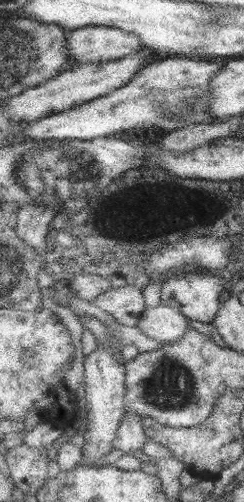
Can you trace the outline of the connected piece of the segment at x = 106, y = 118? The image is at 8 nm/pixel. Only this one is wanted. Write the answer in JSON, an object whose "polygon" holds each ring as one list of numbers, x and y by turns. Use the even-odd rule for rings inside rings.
{"polygon":[[180,56,180,57,174,57,174,58,167,58,165,60,151,60,151,62,148,62,147,66,145,66,143,68,143,70,139,71,138,75,136,75,134,77,134,79,131,80,130,84,127,84,127,86,124,86,123,88,119,88,119,90,115,90,115,92,111,92,110,95,107,96,103,96,101,98,97,98,97,100,91,100,91,102,87,102,81,106,79,106,76,110,72,109,66,112,63,112,61,114,55,114,53,116,48,116,47,118,43,118,43,119,39,119,38,121,33,121,28,125,25,125,21,132,19,132,19,134,16,136,16,141,17,143,24,143,27,139,29,140,67,140,67,139,71,139,71,140,83,140,83,141,91,141,94,139,99,139,102,137,121,137,121,135,123,135,123,132,129,132,129,130,151,130,151,128,159,128,159,130,165,130,165,132,173,132,173,130,181,130,181,128,187,128,187,126,191,126,191,124,193,125,197,125,197,124,207,124,207,123,211,123,215,118,214,116,211,114,211,105,210,105,210,100,211,100,211,81,213,81,215,79,215,77,217,77,217,74,222,70,223,67,221,67,221,64,215,64,215,62,207,62,207,60,199,60,200,57,190,57,190,56]]}

